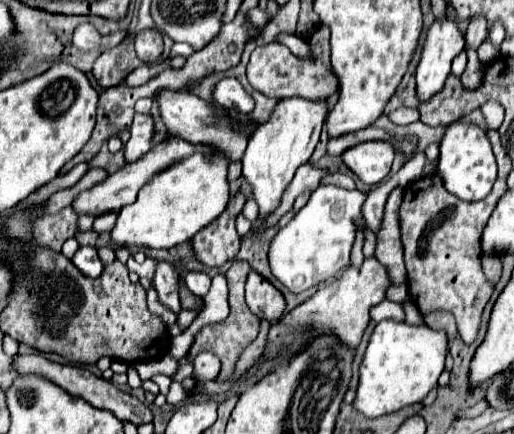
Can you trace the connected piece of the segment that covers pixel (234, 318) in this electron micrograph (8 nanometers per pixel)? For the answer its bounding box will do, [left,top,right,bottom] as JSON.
[191,259,259,383]

